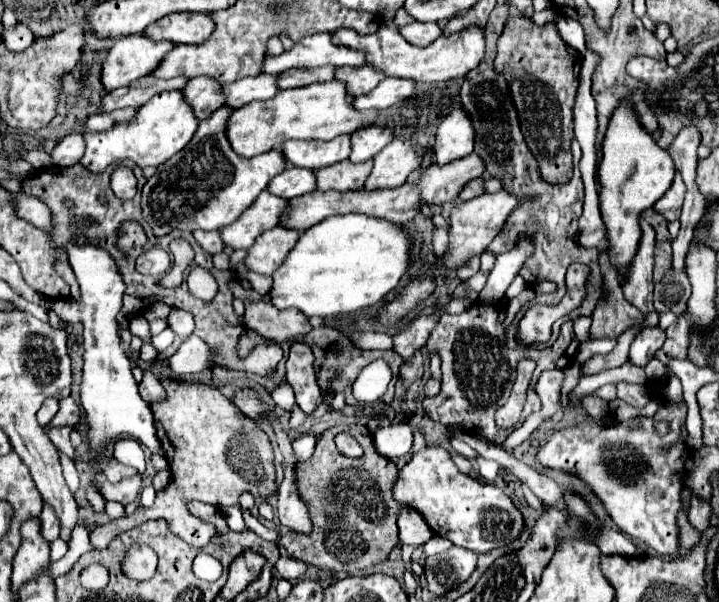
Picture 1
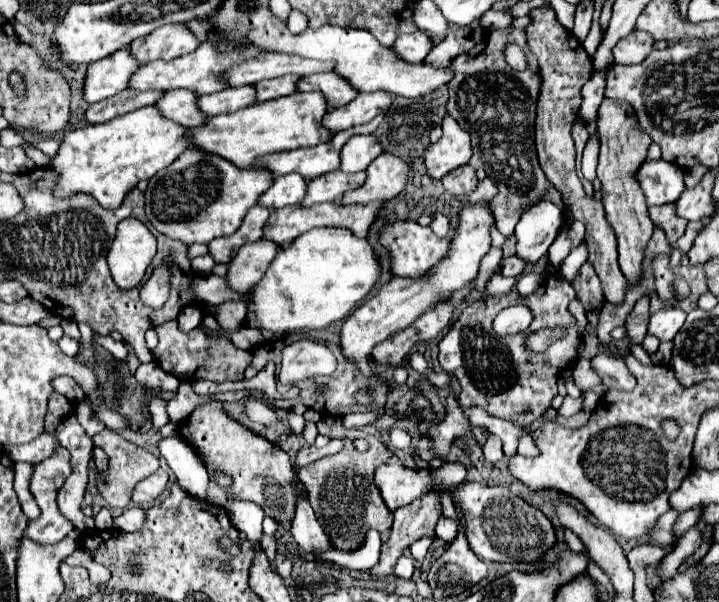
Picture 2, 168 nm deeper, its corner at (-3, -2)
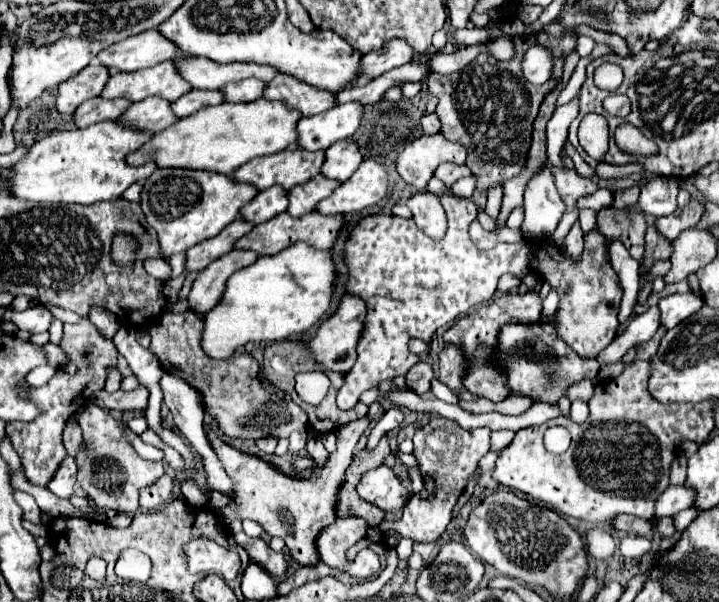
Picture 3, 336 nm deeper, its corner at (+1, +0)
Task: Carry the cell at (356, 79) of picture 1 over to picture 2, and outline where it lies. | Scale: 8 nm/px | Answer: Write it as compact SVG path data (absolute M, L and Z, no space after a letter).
M332 72L302 76L296 82L296 90L298 92L322 92L328 108L346 106L348 102L352 102L358 96L352 90L352 86L348 86L348 82L344 82L342 78L336 78L336 74L332 74Z

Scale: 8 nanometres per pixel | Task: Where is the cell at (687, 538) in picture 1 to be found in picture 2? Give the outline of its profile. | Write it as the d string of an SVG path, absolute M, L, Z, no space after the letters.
M668 510L666 514L662 514L662 516L656 520L654 528L650 528L650 530L648 530L648 536L650 536L656 544L670 546L670 544L674 542L672 526L674 526L674 522L676 522L676 516L678 516L678 514L676 514L674 510Z

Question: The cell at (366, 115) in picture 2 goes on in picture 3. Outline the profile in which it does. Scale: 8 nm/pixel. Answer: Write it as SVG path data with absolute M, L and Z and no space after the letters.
M338 104L320 116L304 116L298 122L298 146L304 150L326 150L338 140L350 138L362 120L364 104Z

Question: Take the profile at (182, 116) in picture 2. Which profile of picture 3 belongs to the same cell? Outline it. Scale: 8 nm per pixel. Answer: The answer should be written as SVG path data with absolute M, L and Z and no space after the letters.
M152 96L142 102L134 102L132 108L128 108L120 116L120 124L128 128L136 128L142 132L160 132L176 122L176 114L172 112L172 102L160 100L160 96Z

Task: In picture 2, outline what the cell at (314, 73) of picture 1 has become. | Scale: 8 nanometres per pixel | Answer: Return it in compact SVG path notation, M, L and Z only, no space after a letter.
M284 76L284 78L272 78L272 80L264 80L264 82L256 82L256 102L266 102L272 98L280 98L280 96L288 96L296 90L296 78L300 76Z

